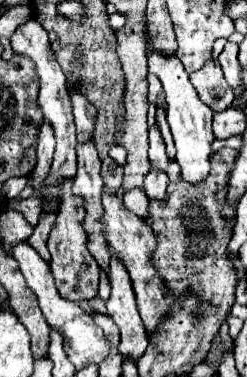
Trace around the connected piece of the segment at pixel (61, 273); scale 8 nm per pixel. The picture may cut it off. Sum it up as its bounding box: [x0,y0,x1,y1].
[48,178,100,302]

